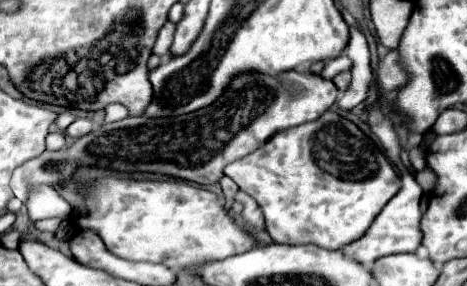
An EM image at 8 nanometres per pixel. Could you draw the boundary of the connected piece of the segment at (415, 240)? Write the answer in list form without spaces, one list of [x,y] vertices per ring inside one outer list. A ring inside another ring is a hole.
[[[403,172],[401,174],[401,190],[387,202],[387,206],[377,214],[377,218],[373,220],[371,228],[365,232],[365,236],[361,236],[359,240],[347,244],[343,248],[343,252],[351,258],[355,258],[357,262],[369,266],[373,264],[377,258],[381,256],[391,256],[391,254],[403,254],[403,252],[417,252],[417,248],[421,246],[421,210],[419,210],[419,200],[423,196],[421,186],[417,184],[417,180],[409,174]]]

